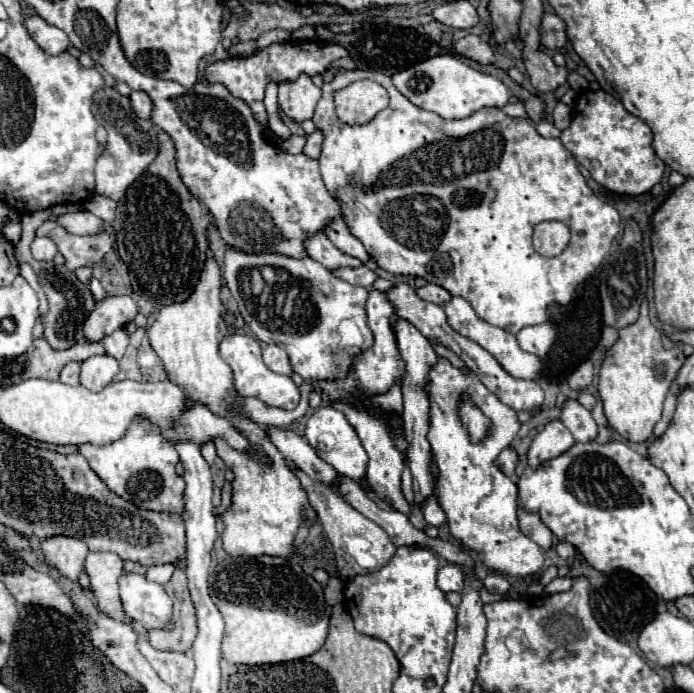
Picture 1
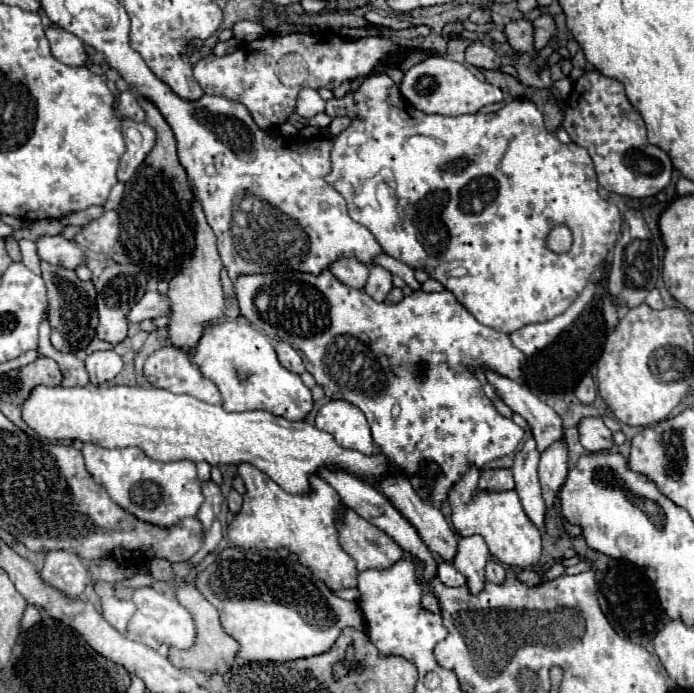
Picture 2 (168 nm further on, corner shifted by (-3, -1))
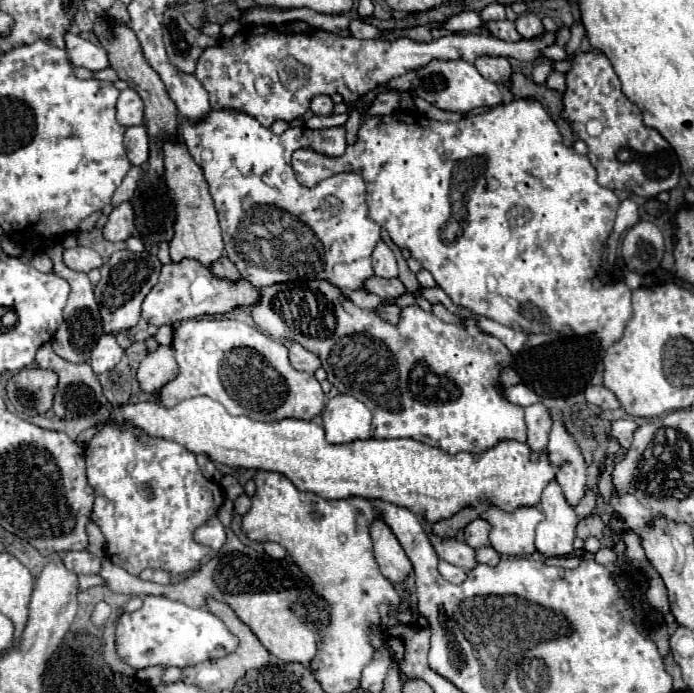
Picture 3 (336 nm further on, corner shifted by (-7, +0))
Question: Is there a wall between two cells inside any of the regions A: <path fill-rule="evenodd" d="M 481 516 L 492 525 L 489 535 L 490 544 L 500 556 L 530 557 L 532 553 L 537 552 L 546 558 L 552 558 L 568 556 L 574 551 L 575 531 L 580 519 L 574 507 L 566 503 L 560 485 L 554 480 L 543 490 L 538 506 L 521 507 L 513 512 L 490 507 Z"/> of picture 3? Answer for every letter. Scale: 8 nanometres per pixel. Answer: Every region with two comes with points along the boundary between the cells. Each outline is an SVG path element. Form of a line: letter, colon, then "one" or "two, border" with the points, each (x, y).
A: two, border (539, 505), (544, 518), (535, 527), (533, 542), (536, 551)

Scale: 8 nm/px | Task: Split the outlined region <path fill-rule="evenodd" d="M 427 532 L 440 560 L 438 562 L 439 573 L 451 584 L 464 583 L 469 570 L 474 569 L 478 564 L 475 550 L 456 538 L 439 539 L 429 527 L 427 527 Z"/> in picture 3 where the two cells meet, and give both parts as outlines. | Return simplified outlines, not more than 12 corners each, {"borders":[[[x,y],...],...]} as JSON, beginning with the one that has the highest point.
{"borders":[[[427,532],[439,560],[463,568],[478,562],[472,547],[456,538]],[[444,559],[438,571],[451,584],[462,584],[468,577],[463,568]]]}

